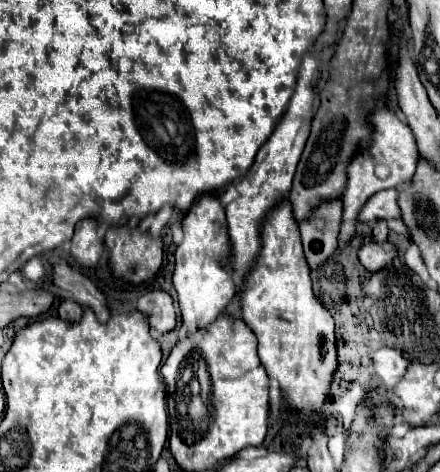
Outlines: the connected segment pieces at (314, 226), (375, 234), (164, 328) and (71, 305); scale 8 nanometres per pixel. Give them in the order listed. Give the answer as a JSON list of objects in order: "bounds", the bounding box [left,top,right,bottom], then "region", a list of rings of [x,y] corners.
[{"bounds":[300,200,342,270],"region":[[[332,200],[320,204],[314,210],[312,218],[300,224],[304,256],[310,270],[316,270],[320,264],[324,264],[336,250],[340,218],[342,218],[342,202]]]},{"bounds":[372,220,388,242],"region":[[[380,220],[372,228],[372,242],[386,242],[386,240],[388,240],[388,226],[384,220]]]},{"bounds":[136,290,176,334],"region":[[[162,290],[146,292],[144,296],[138,298],[136,308],[142,314],[146,314],[150,328],[158,330],[160,334],[174,330],[176,312],[174,312],[174,304],[172,304],[172,298],[170,298],[168,292],[162,292]]]},{"bounds":[58,300,82,322],"region":[[[64,300],[60,306],[58,306],[58,314],[60,314],[60,318],[62,320],[66,320],[66,322],[80,322],[80,318],[82,318],[82,306],[80,304],[76,304],[76,302],[72,302],[72,300]]]}]

